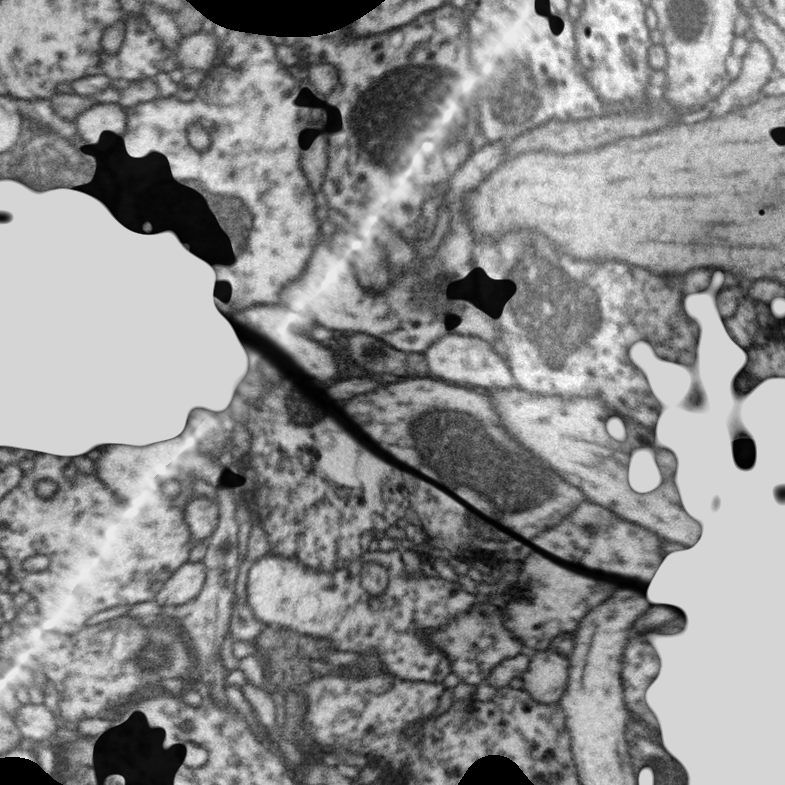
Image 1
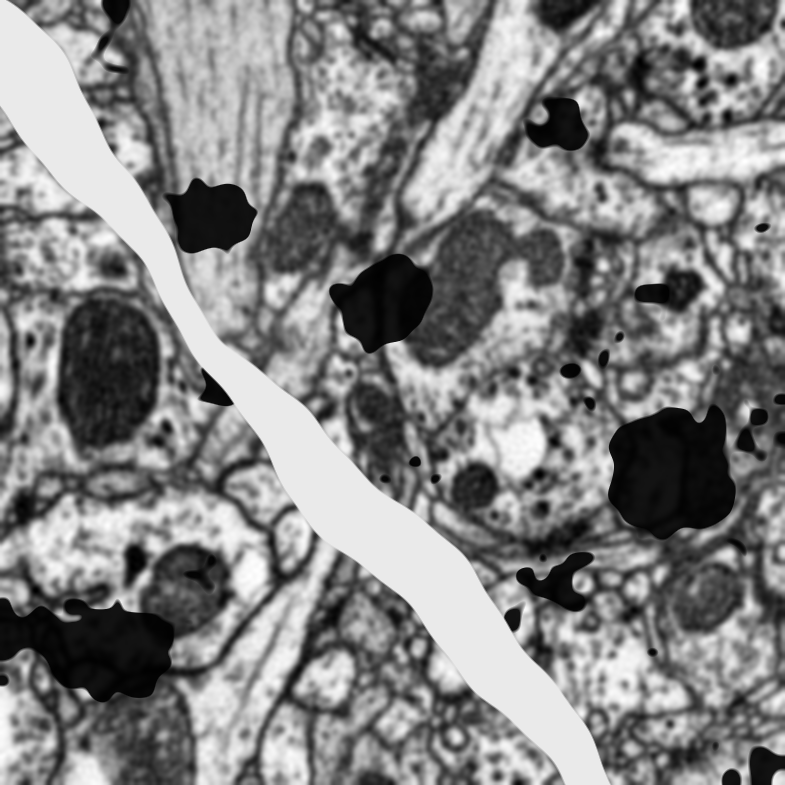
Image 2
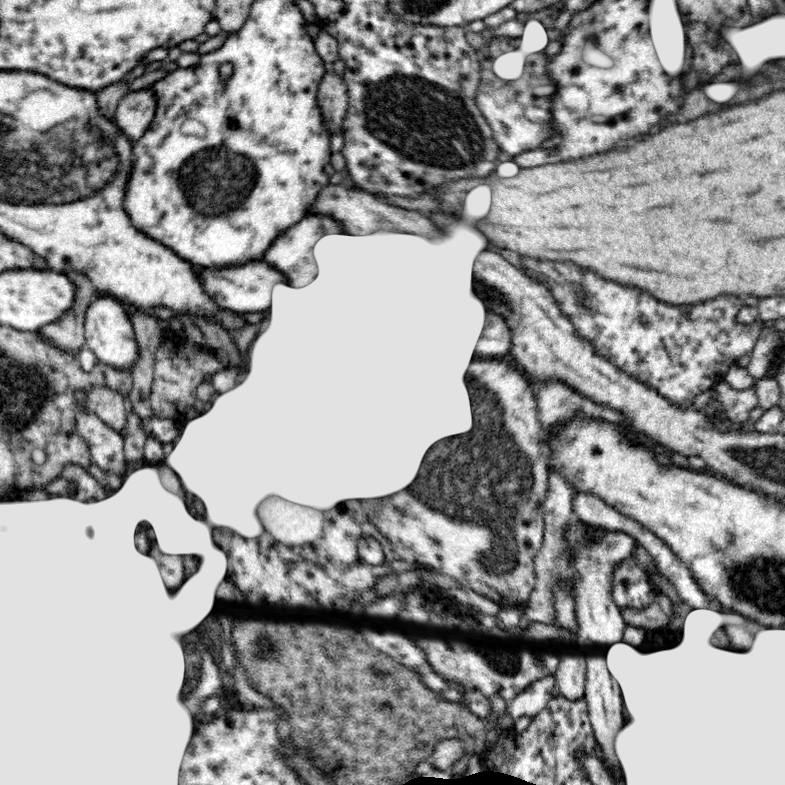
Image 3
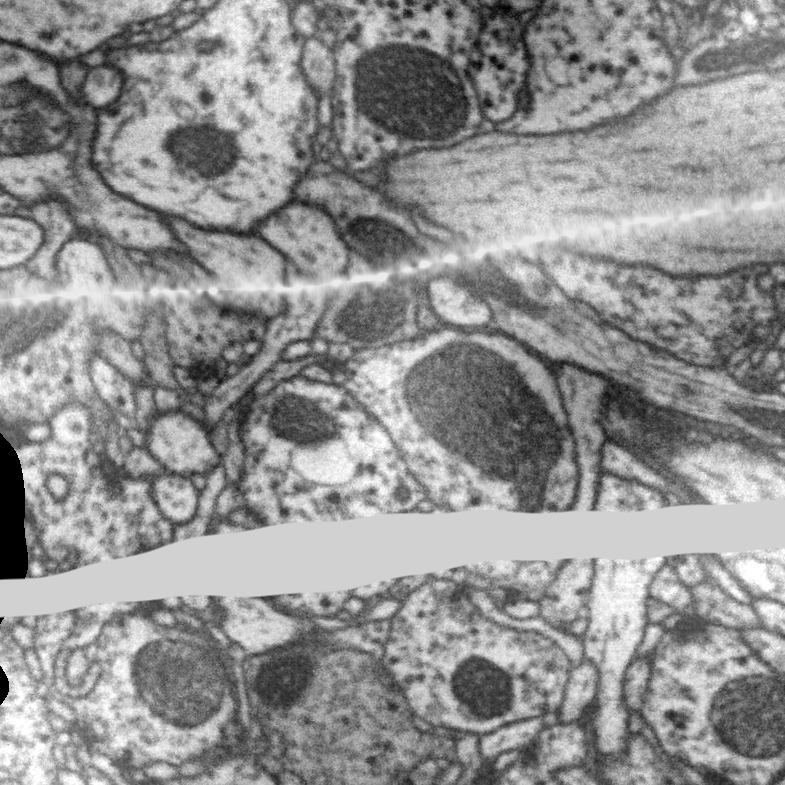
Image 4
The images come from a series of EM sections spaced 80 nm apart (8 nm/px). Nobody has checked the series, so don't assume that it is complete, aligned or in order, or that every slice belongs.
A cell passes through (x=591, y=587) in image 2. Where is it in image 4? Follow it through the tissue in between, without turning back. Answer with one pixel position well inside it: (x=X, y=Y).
(x=177, y=497)

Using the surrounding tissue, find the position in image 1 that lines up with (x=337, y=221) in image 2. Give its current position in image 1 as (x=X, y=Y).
(x=560, y=347)

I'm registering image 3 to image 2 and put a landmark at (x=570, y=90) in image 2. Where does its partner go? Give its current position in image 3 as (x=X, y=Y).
(x=649, y=571)

